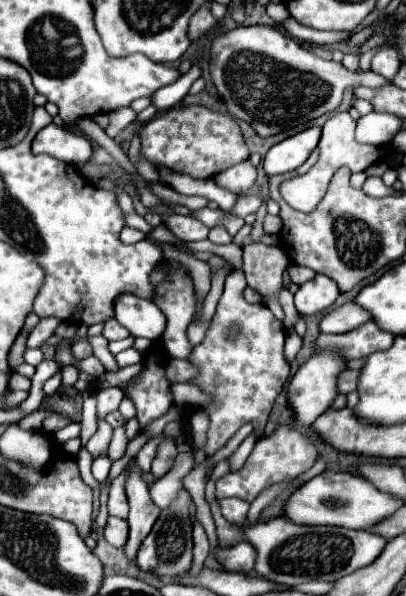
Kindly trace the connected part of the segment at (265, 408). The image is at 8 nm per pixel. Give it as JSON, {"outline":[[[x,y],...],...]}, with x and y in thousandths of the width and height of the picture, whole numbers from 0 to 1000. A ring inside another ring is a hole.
{"outline":[[[574,453],[559,463],[554,490],[534,510],[520,550],[510,554],[505,570],[480,581],[470,594],[470,611],[490,617],[490,631],[475,641],[525,668],[525,674],[505,685],[520,701],[505,745],[505,758],[515,765],[549,752],[559,738],[608,708],[623,708],[628,725],[643,732],[672,674],[712,634],[712,611],[697,601],[697,544],[653,510],[608,510],[599,503],[603,480],[608,473],[594,453]],[[569,554],[584,554],[589,564],[564,567]]]}

